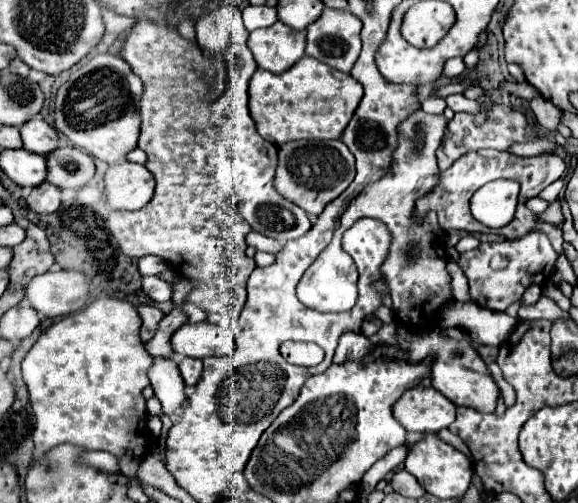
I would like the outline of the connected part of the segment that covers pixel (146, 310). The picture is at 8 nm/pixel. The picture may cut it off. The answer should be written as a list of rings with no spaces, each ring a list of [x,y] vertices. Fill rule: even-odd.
[[[140,305],[140,307],[138,307],[138,313],[140,313],[140,317],[142,317],[140,337],[142,337],[144,343],[148,343],[148,341],[154,337],[156,329],[158,329],[158,323],[162,321],[164,313],[162,313],[160,309],[156,309],[156,307],[150,307],[150,305]]]

